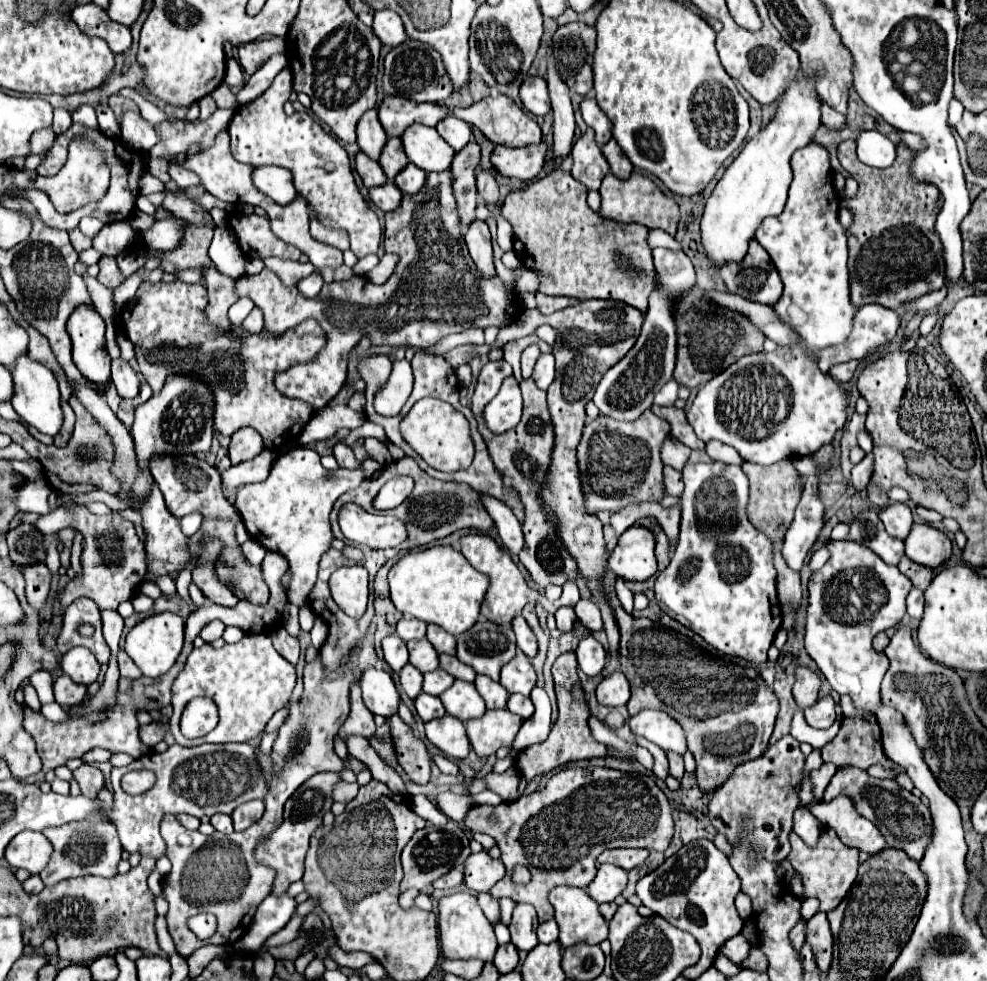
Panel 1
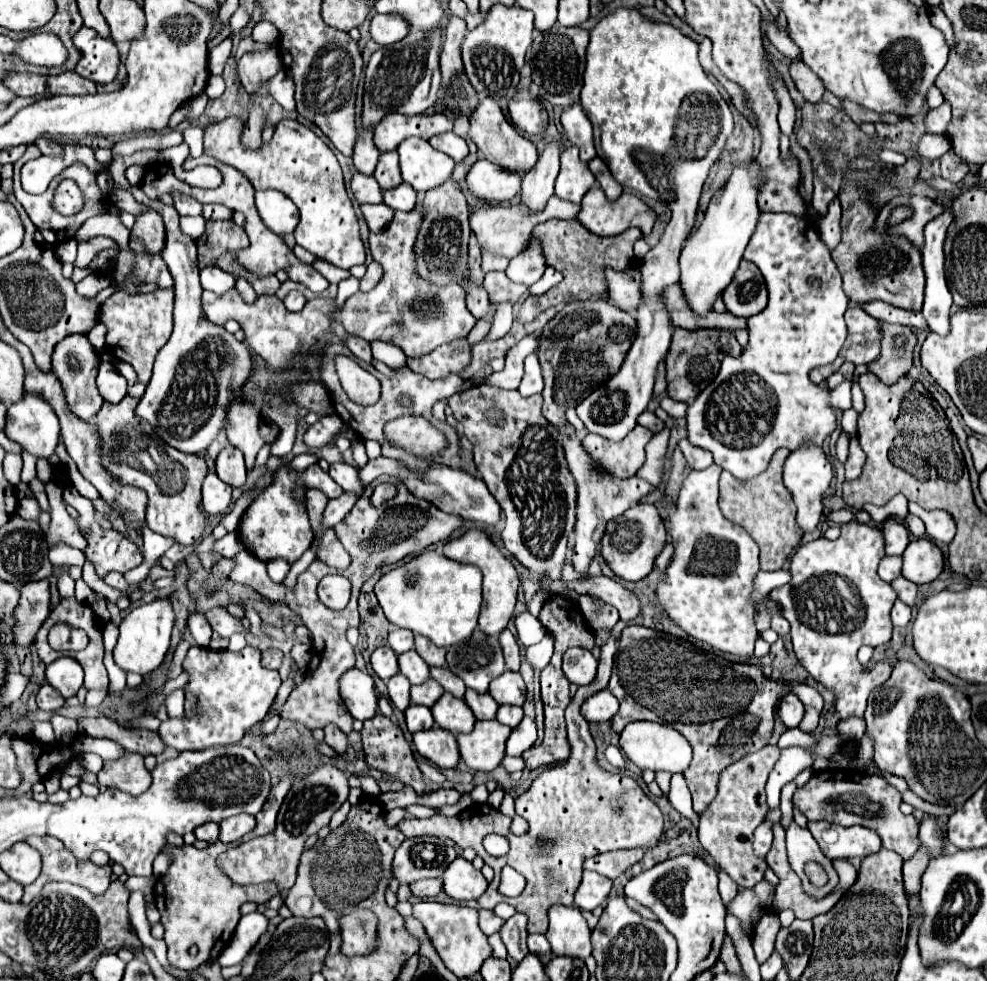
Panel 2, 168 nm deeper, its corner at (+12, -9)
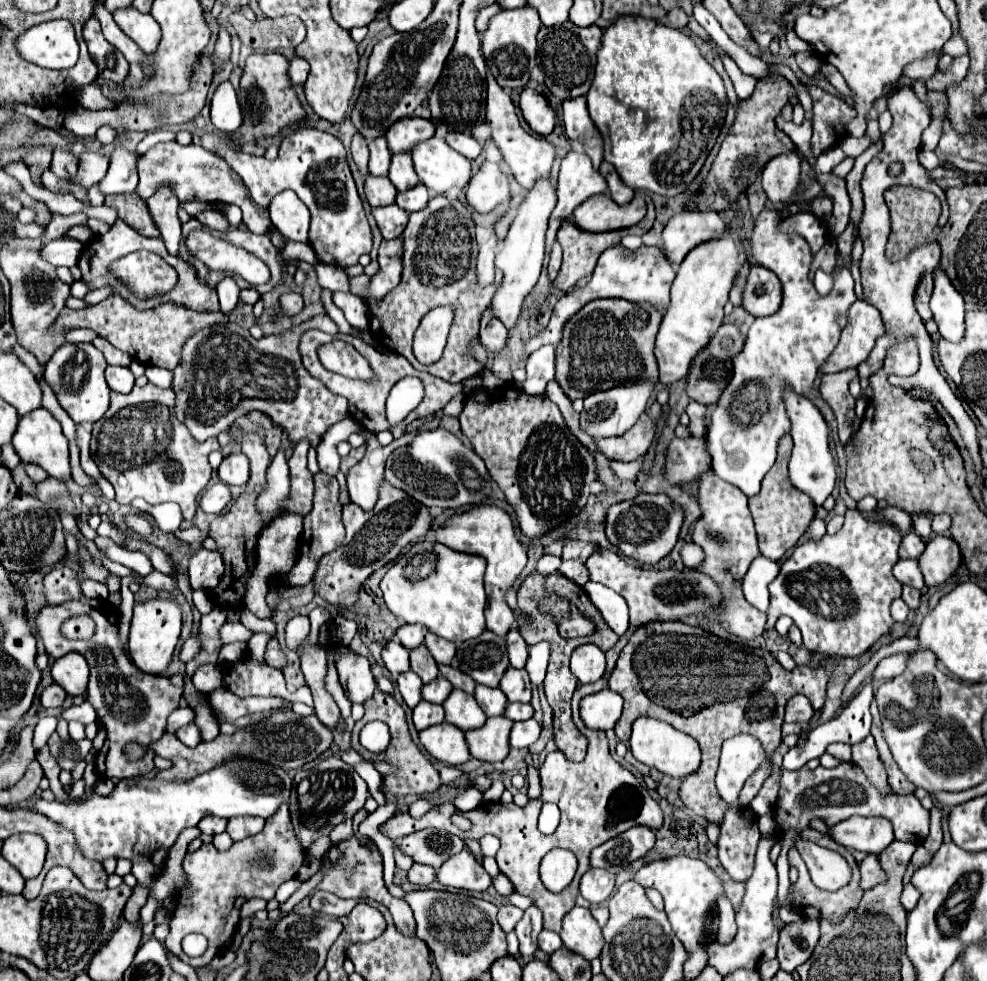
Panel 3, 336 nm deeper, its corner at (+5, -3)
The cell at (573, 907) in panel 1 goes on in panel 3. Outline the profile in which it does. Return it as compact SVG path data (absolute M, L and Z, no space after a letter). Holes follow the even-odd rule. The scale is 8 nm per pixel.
M574 907L564 917L560 937L570 951L582 955L588 961L596 959L604 947L602 929L592 917L592 913L584 907Z

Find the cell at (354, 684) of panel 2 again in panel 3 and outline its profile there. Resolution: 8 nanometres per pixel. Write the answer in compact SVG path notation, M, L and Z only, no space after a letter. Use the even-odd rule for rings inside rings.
M336 645L336 669L340 681L346 683L346 695L352 703L364 703L376 691L376 681L370 673L370 663L366 657L356 655L350 647Z

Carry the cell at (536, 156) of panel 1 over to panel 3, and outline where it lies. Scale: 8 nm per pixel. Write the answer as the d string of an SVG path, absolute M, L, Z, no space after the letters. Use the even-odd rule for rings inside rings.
M484 163L466 189L468 205L478 213L488 213L496 205L510 199L510 177L502 173L498 163Z

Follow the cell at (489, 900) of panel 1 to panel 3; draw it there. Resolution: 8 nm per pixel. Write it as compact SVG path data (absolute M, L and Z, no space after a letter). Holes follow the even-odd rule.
M504 905L504 907L500 907L500 911L498 911L498 923L500 923L502 931L504 931L504 933L514 931L514 927L516 927L516 923L518 923L518 919L520 919L522 915L524 915L524 911L522 911L522 909L516 909L514 905Z

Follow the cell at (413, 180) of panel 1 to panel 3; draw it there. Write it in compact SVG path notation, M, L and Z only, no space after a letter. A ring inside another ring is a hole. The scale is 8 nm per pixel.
M418 183L416 187L398 193L396 205L402 207L404 211L408 211L408 213L414 213L414 211L424 209L424 207L428 205L428 199L430 199L430 197L428 197L428 189L424 189L424 185Z

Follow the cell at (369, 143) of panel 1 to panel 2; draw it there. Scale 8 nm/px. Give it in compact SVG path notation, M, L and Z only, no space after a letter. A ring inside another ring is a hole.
M361 127L353 149L353 161L357 171L363 175L373 175L377 157L379 157L379 149L373 143L373 127Z

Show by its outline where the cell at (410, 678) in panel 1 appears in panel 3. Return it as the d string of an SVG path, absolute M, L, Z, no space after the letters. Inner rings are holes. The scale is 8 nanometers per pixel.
M406 671L406 673L402 673L402 675L398 677L398 689L400 689L402 697L404 697L404 703L406 703L410 709L414 709L414 707L422 701L422 695L420 695L422 685L424 685L424 683L420 681L420 677L418 677L414 671Z

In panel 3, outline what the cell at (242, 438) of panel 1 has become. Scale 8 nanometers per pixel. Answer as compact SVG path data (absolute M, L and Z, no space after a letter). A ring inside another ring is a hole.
M232 453L224 457L224 461L218 467L218 475L228 485L246 485L250 477L248 457L244 453Z

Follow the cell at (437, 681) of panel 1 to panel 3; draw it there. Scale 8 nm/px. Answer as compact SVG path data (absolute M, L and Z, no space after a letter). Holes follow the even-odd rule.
M436 677L432 683L426 683L424 687L422 687L422 697L424 697L424 701L428 701L428 703L444 703L446 701L446 697L450 695L450 691L452 691L454 687L452 687L452 683L450 681L444 681L444 677Z

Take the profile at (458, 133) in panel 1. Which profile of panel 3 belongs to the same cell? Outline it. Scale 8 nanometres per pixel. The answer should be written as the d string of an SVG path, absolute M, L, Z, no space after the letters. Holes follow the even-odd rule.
M452 131L452 133L446 135L446 143L452 149L456 149L458 153L462 153L464 157L468 157L468 159L476 159L480 155L480 151L482 151L482 147L478 145L478 141L472 135L466 135L466 133Z

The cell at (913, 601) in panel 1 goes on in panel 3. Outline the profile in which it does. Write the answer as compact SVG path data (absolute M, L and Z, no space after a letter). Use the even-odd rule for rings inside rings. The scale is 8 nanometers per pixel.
M896 599L896 601L892 601L892 605L890 605L890 613L892 613L892 619L894 619L894 621L904 623L906 617L908 617L908 613L910 613L910 609L908 609L908 605L906 605L902 599Z

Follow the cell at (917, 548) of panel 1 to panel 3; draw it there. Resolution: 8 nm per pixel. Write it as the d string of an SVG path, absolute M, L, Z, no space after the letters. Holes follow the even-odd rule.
M936 535L928 545L922 557L918 559L920 571L924 575L926 587L934 587L950 579L962 563L962 553L952 537Z

